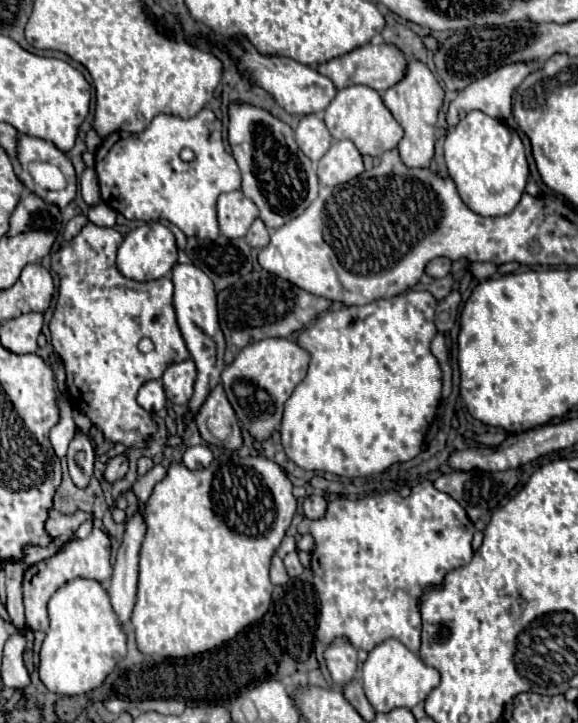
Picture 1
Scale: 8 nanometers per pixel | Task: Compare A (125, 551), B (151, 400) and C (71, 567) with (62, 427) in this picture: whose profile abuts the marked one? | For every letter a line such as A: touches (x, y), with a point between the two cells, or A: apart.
A: apart
B: apart
C: apart

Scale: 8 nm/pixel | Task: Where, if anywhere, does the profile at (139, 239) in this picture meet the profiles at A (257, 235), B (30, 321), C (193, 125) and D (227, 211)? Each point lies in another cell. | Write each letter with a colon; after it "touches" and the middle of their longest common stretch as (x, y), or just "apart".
A: apart
B: apart
C: touches (159, 221)
D: apart

